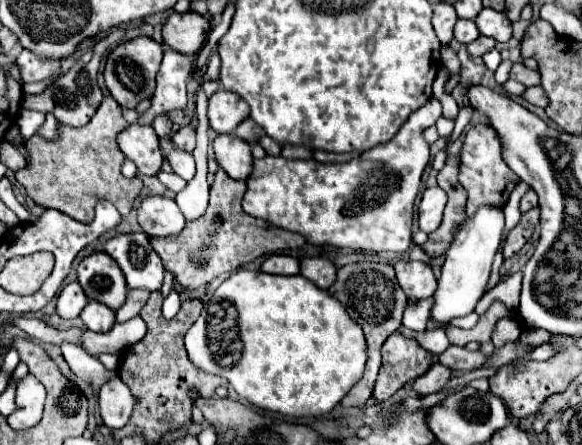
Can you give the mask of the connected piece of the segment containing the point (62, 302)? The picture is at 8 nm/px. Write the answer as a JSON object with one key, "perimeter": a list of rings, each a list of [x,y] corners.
{"perimeter":[[[71,282],[67,284],[57,300],[57,314],[61,318],[77,318],[81,314],[81,310],[87,304],[87,296],[81,288],[79,282]]]}

